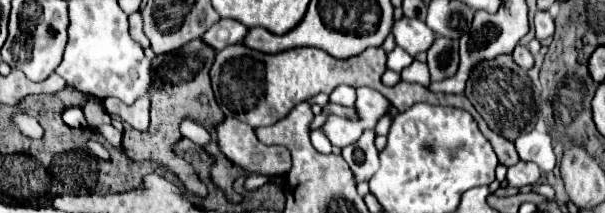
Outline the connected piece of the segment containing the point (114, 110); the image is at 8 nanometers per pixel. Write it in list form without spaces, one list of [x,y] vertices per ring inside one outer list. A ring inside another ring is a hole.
[[[139,98],[135,104],[123,104],[121,100],[109,100],[107,112],[113,116],[119,116],[127,124],[131,124],[135,130],[145,130],[149,126],[149,100]]]

